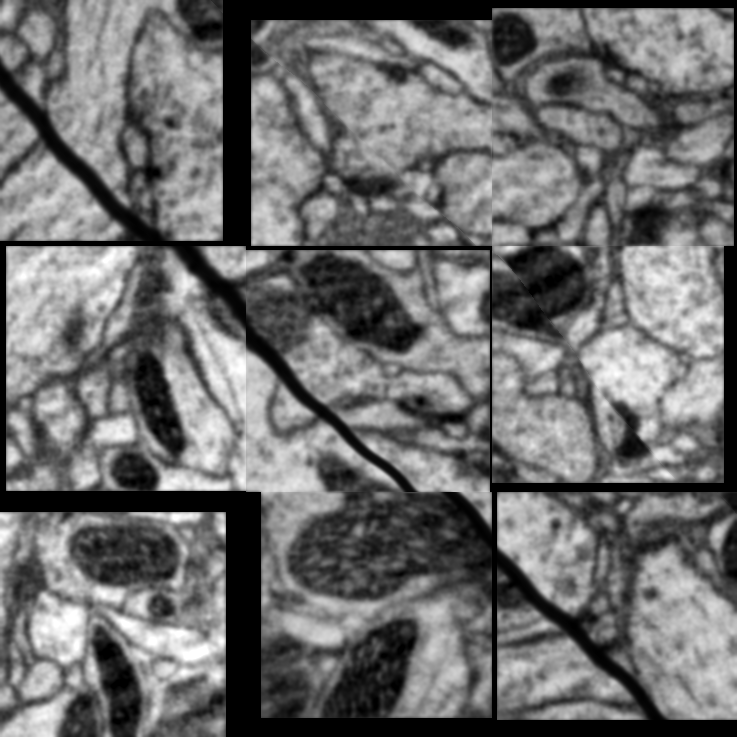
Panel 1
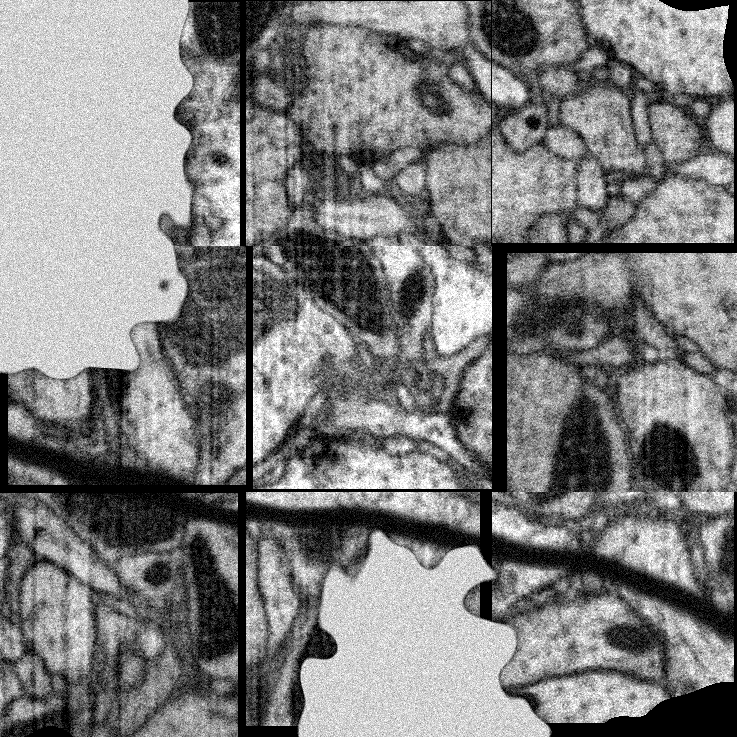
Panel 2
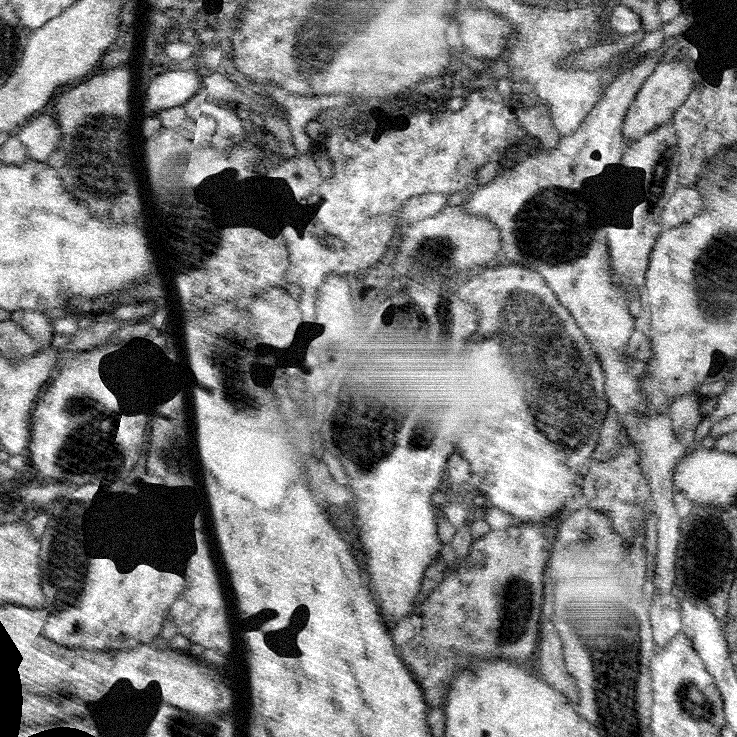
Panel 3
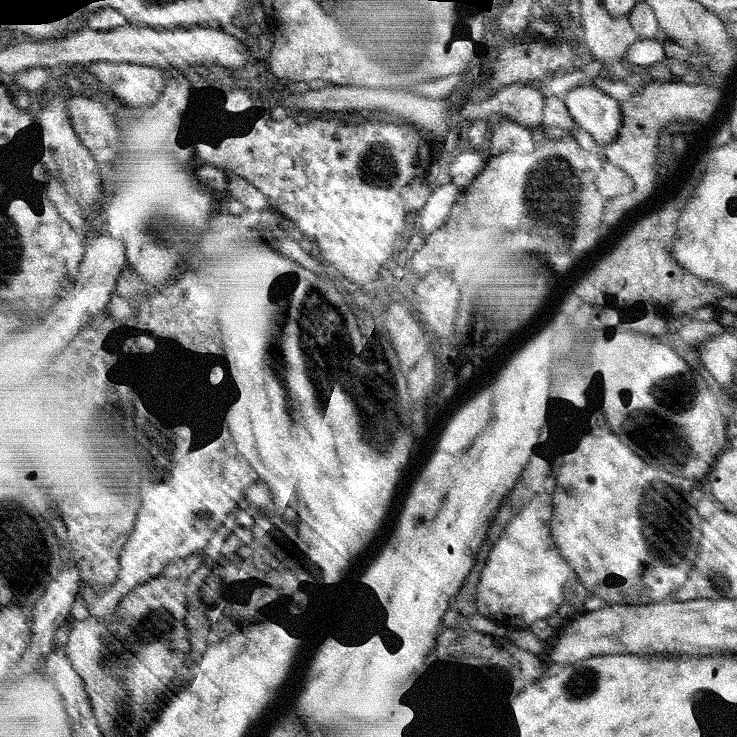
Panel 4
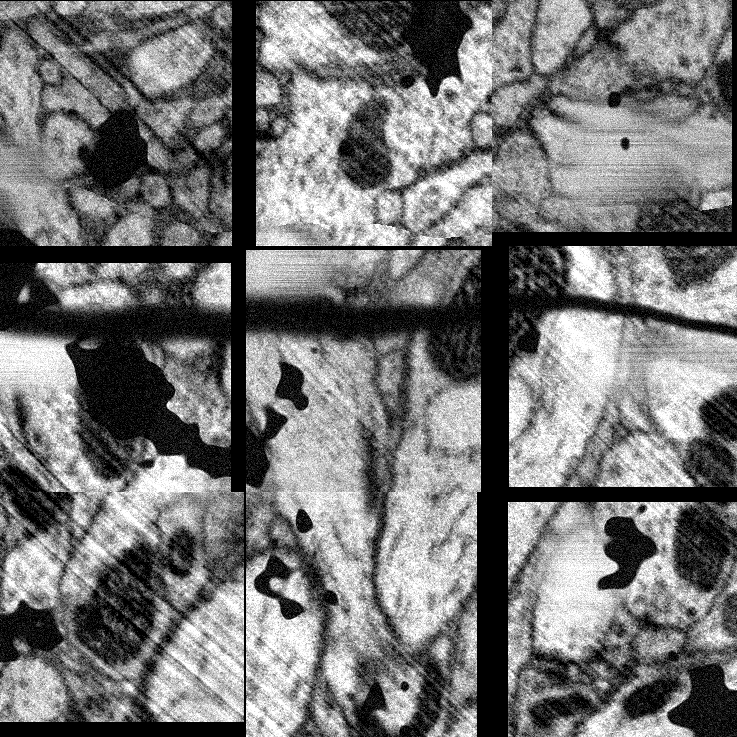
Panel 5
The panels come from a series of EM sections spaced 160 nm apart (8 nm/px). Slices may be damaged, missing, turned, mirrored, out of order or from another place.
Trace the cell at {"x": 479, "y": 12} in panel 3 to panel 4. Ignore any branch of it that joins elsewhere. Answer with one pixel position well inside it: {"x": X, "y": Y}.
{"x": 137, "y": 45}

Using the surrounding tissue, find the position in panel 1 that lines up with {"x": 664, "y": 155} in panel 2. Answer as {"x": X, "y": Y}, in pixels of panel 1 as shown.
{"x": 653, "y": 154}

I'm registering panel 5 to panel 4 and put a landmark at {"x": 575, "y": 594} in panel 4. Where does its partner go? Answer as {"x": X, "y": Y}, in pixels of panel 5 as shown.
{"x": 620, "y": 626}

